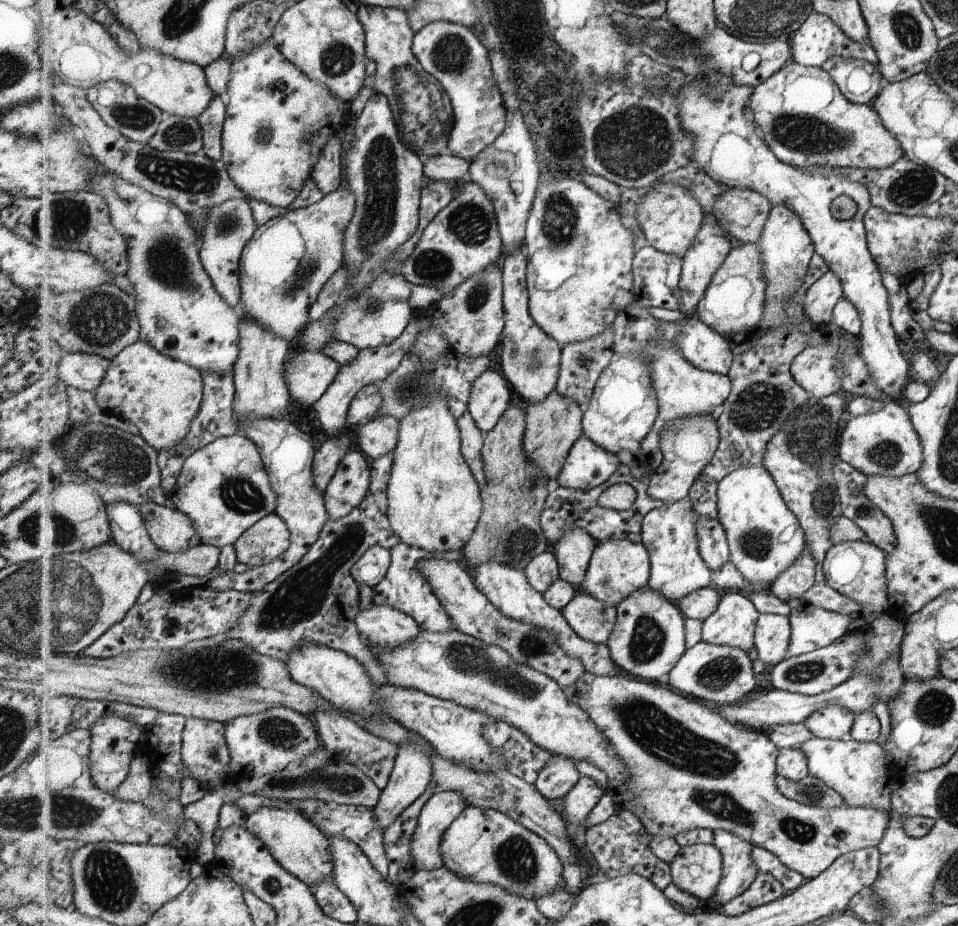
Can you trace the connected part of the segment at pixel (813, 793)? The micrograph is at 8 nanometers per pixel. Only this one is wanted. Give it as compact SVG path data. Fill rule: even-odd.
M777 774L777 788L787 798L809 806L841 808L846 805L839 792L828 787L823 780L811 774L799 781L789 780L789 778Z

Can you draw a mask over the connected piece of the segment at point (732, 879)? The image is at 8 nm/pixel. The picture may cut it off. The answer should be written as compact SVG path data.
M715 830L714 844L724 855L724 873L717 894L710 902L710 906L720 907L733 898L741 896L755 882L760 875L757 864L753 862L753 848L755 846L733 832Z

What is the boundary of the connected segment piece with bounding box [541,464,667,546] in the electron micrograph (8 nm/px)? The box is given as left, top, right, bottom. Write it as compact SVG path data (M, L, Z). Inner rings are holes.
M621 465L619 470L613 474L605 484L597 486L591 490L575 490L575 488L561 490L556 484L547 497L545 508L541 517L543 532L549 540L551 546L557 544L557 540L563 536L563 529L573 530L573 528L583 528L587 530L599 543L613 539L629 539L631 542L643 543L643 522L645 516L657 507L667 506L663 501L658 502L649 496L650 478L634 478L631 474L630 465ZM629 483L637 490L637 500L629 510L618 511L599 506L599 498L607 488L615 484Z

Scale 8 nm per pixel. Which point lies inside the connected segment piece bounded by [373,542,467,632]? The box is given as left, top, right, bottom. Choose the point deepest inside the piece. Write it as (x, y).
(404, 588)

